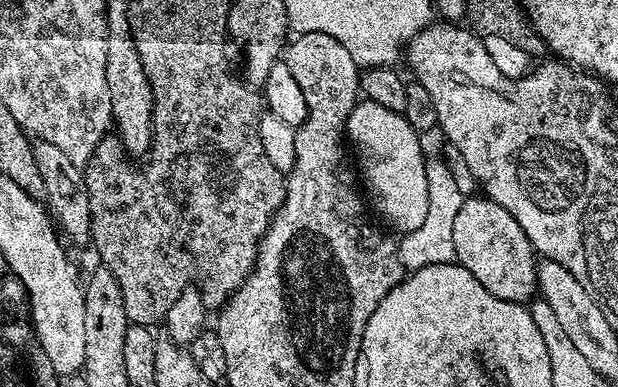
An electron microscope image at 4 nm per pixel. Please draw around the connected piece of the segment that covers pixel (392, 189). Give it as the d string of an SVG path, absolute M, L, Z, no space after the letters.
M362 99L347 118L345 135L352 155L353 152L357 155L355 168L372 211L377 211L401 234L413 232L422 226L428 206L425 156L420 150L418 133L407 122L405 115L387 110L387 106L379 106L379 102Z

